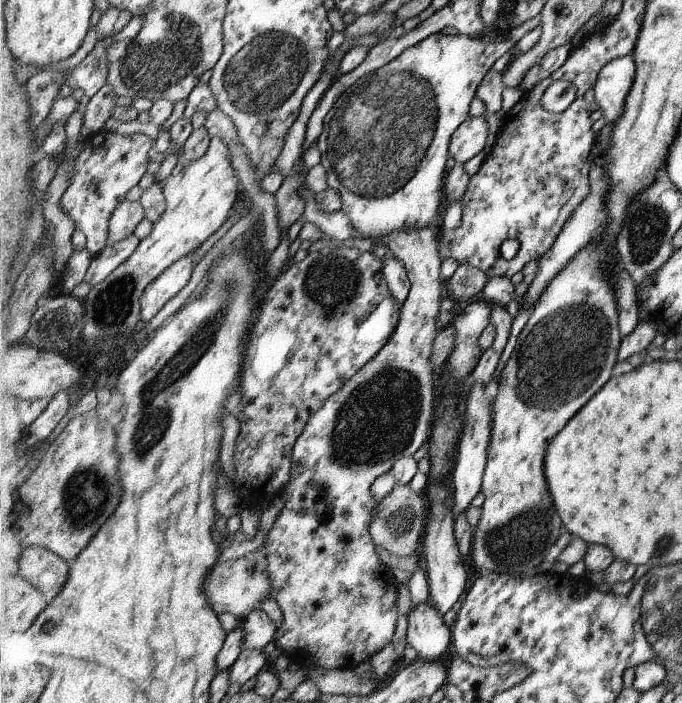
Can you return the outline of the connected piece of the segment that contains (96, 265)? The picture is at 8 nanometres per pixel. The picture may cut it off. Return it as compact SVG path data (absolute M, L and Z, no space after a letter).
M134 234L130 238L115 244L113 247L106 247L93 260L86 277L86 282L95 287L101 282L106 281L112 273L115 273L120 266L134 256L142 241L137 234Z

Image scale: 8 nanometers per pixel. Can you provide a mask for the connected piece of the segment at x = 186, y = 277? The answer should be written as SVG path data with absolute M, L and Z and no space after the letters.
M194 254L188 255L168 268L166 273L161 274L160 278L147 288L147 292L143 296L141 326L154 320L160 314L160 310L190 284L194 270L196 270L196 264Z

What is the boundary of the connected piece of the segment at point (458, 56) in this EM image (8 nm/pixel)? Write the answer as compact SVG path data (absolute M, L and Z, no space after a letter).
M434 33L421 40L418 44L407 48L400 56L387 62L373 73L362 76L358 82L352 84L350 90L346 91L339 101L332 106L330 112L324 118L322 124L322 134L318 136L316 146L322 154L320 163L327 169L327 184L329 187L336 189L341 194L341 210L346 211L355 224L356 230L363 237L375 239L381 242L379 238L387 235L389 232L400 229L424 229L428 227L436 228L438 222L438 212L440 212L440 202L442 202L442 180L444 180L444 172L446 172L446 162L448 162L448 140L450 136L454 136L454 130L468 118L468 108L470 102L476 96L476 89L482 82L484 75L494 66L503 54L512 52L517 45L516 41L502 40L501 42L482 42L482 39L450 33Z

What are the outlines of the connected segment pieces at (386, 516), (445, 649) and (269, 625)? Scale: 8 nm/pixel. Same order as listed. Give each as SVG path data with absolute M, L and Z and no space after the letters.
M394 485L393 489L381 500L371 533L376 546L381 546L394 556L410 556L420 544L420 534L426 520L426 500L410 490L408 485Z
M429 601L409 612L406 640L426 661L440 661L451 655L450 629Z
M262 608L248 613L240 622L246 634L245 646L250 649L264 649L273 640L277 629L269 614Z

